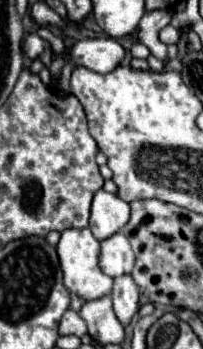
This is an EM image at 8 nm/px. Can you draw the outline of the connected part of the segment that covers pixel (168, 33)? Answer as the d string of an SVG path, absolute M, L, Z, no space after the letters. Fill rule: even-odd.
M166 25L162 31L160 31L160 41L166 43L166 45L176 45L180 39L180 31L176 31L172 25Z

